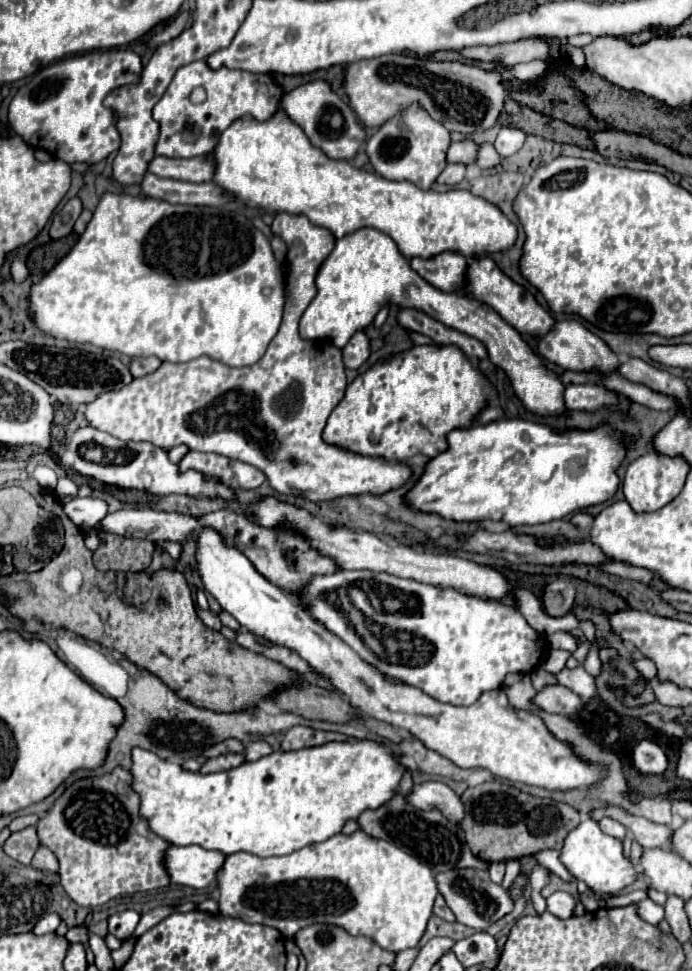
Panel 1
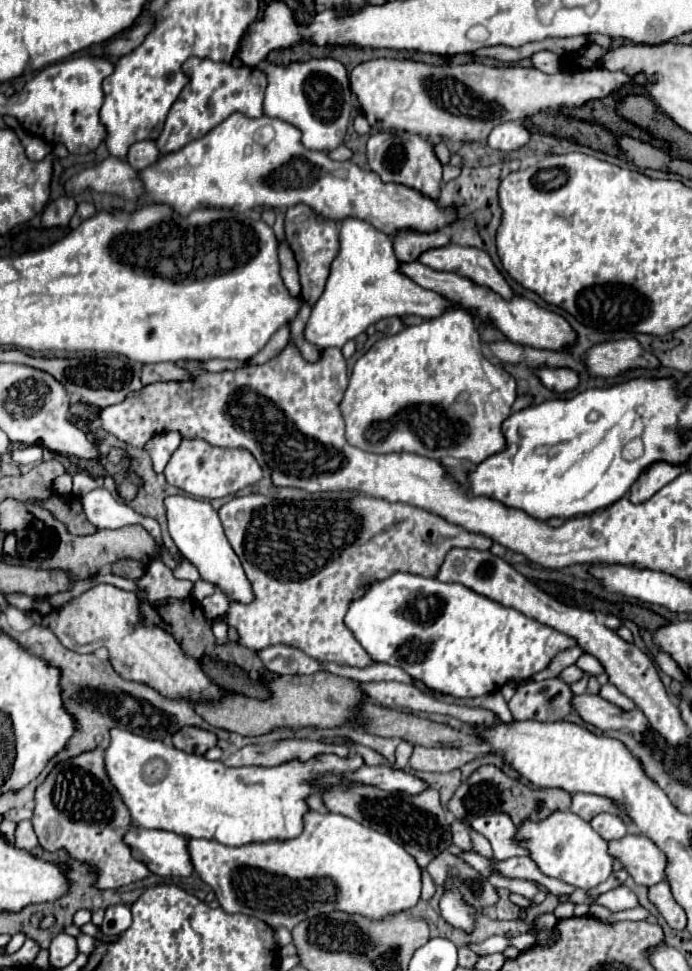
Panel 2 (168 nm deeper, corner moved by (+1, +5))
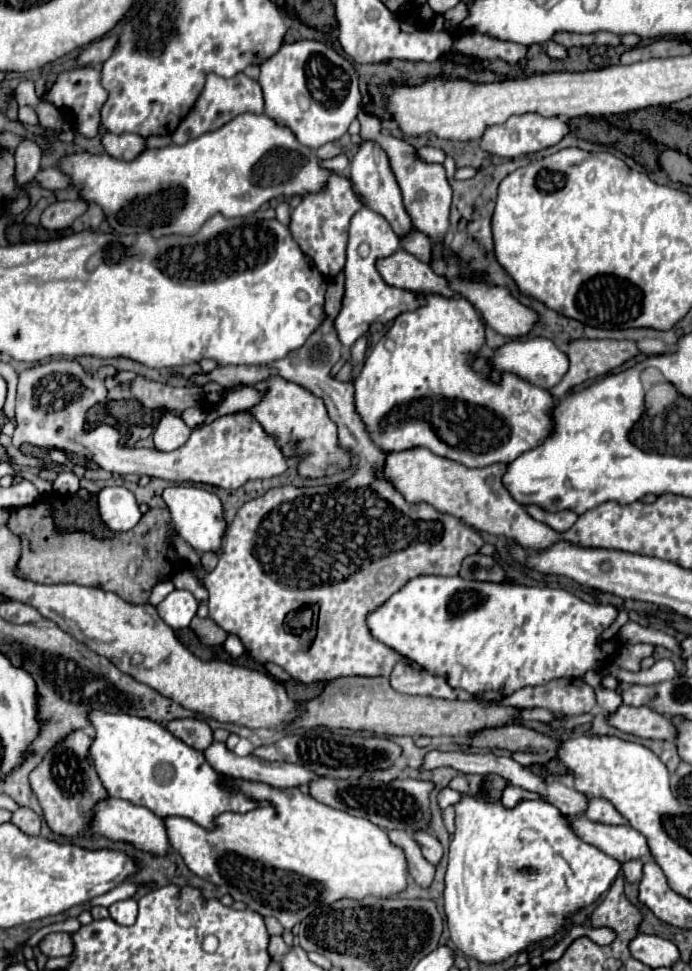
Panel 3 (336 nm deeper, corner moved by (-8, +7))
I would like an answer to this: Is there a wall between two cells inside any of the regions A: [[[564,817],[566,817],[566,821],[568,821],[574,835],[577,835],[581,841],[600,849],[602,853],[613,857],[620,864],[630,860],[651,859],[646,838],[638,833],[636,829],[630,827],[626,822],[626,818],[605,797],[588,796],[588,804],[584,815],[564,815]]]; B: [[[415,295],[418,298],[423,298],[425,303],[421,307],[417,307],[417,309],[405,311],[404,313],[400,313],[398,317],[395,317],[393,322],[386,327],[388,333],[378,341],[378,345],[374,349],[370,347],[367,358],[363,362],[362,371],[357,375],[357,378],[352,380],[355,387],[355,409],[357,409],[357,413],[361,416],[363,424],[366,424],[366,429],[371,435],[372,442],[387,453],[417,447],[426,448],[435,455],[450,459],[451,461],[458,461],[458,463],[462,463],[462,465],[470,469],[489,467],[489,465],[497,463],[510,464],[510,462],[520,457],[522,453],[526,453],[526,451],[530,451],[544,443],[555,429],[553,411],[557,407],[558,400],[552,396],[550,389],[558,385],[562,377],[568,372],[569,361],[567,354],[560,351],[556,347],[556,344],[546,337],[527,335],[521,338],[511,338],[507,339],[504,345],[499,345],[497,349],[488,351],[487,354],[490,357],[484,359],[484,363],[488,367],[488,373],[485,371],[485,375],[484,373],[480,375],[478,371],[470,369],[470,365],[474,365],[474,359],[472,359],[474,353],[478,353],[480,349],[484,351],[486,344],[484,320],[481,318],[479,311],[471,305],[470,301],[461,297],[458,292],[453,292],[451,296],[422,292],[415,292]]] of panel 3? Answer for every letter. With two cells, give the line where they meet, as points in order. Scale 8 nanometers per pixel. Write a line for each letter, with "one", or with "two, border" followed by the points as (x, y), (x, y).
A: two, border (583, 815), (599, 823), (626, 824)
B: two, border (485, 374), (488, 381), (499, 383), (510, 372), (531, 384), (536, 384), (549, 390)

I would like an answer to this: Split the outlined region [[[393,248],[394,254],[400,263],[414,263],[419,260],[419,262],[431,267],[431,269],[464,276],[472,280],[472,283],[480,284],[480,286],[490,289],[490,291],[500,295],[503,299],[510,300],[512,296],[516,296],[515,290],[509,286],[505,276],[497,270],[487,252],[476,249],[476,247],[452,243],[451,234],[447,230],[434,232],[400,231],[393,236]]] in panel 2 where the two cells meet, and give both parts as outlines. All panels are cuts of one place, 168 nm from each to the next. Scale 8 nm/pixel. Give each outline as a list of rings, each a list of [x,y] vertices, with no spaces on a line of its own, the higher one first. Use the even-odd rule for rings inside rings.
[[[447,230],[434,232],[400,231],[393,236],[393,248],[400,263],[414,263],[425,251],[450,245],[451,234]]]
[[[451,242],[446,247],[425,251],[419,256],[419,262],[437,271],[464,276],[472,280],[472,283],[490,289],[503,299],[510,300],[512,296],[516,296],[515,290],[497,270],[490,255],[476,247]]]

